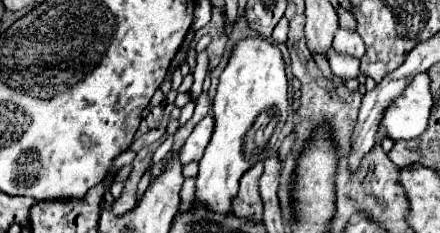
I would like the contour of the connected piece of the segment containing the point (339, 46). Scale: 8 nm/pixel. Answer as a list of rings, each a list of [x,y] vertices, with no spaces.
[[[344,29],[336,31],[332,47],[334,47],[334,51],[356,57],[356,59],[360,59],[364,55],[364,41],[360,39],[358,33],[352,33],[352,31],[344,31]]]

